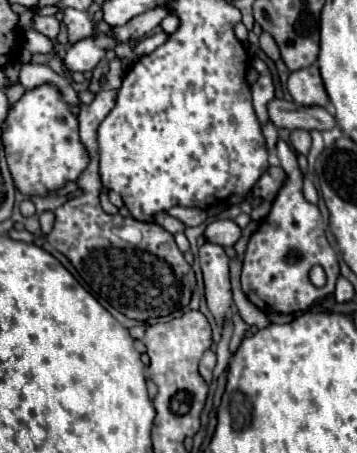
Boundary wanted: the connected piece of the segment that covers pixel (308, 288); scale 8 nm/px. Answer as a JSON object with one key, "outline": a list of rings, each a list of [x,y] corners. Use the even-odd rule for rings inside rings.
{"outline":[[[278,140],[276,148],[278,148],[280,166],[286,172],[286,180],[272,202],[270,214],[264,220],[260,220],[256,232],[248,240],[248,248],[246,248],[244,264],[242,264],[242,290],[248,296],[248,300],[262,312],[294,314],[294,312],[310,310],[318,300],[330,296],[340,276],[340,268],[338,268],[336,252],[330,248],[326,240],[324,222],[322,222],[318,206],[310,204],[302,194],[304,174],[300,172],[296,152],[284,140]],[[320,236],[322,236],[322,246],[320,246]],[[290,250],[300,252],[300,260],[296,264],[284,262]],[[316,264],[322,264],[328,276],[328,282],[322,290],[312,286],[312,282],[308,280],[308,272]]]}

